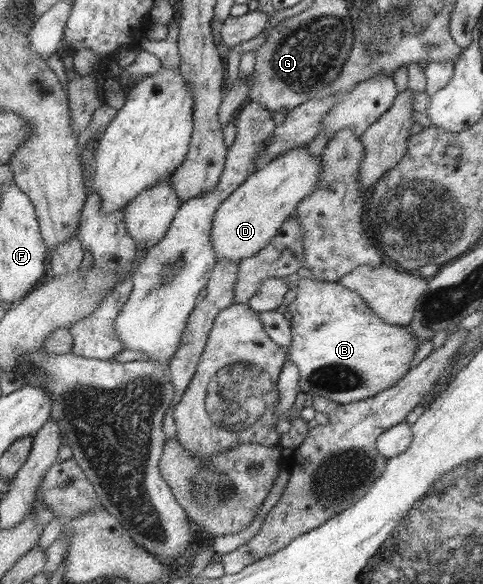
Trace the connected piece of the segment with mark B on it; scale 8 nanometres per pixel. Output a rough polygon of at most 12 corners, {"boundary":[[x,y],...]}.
{"boundary":[[302,275],[286,305],[298,388],[391,387],[418,342],[356,292]]}

